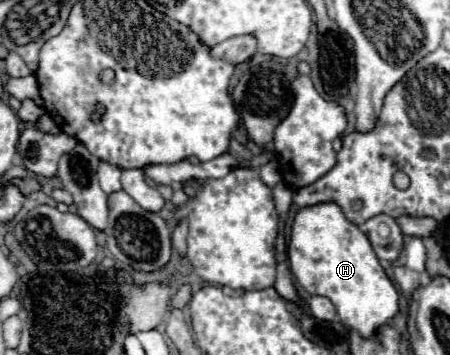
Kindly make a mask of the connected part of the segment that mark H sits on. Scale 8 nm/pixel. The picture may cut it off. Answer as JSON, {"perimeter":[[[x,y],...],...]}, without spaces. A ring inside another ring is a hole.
{"perimeter":[[[319,202],[297,212],[289,240],[289,264],[299,286],[309,294],[329,298],[341,322],[359,330],[363,338],[375,338],[375,328],[387,324],[399,310],[399,294],[381,268],[369,238],[345,218],[335,202]]]}

